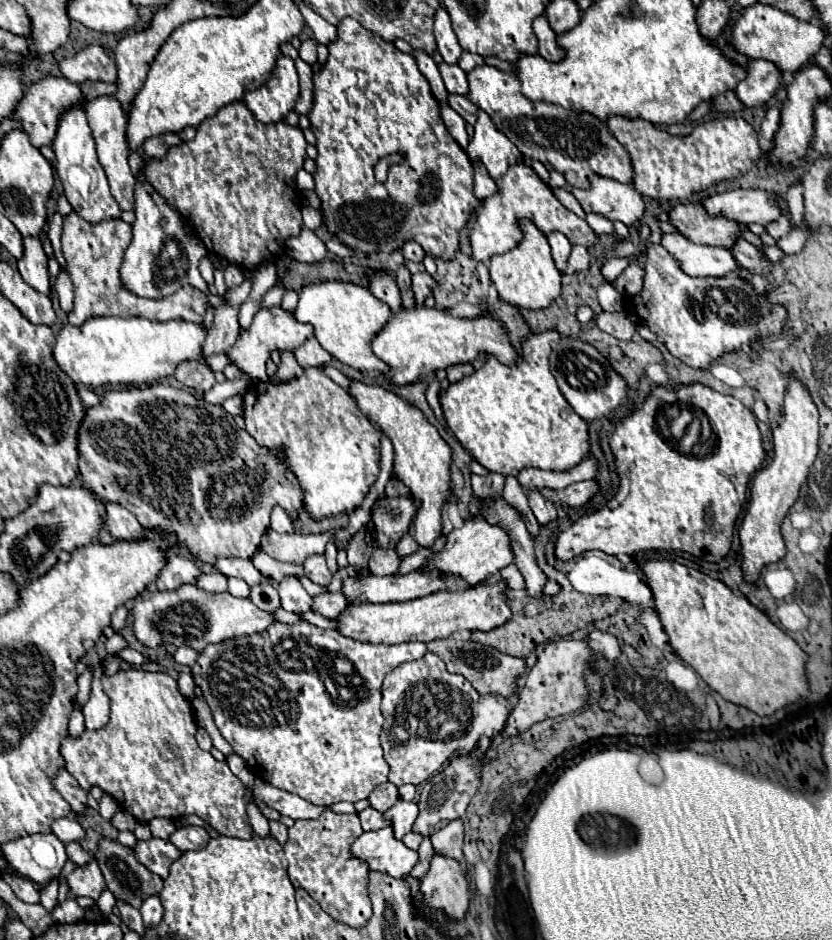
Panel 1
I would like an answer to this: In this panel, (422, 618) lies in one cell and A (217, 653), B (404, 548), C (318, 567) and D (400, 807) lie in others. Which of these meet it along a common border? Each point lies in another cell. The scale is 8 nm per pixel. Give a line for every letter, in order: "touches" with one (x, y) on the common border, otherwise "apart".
A: touches (378, 643)
B: apart
C: apart
D: apart

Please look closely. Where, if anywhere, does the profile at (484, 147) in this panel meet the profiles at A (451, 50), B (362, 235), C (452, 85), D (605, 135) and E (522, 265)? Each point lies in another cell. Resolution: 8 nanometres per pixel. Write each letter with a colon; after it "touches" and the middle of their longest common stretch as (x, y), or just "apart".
A: apart
B: touches (468, 156)
C: apart
D: touches (501, 132)
E: apart

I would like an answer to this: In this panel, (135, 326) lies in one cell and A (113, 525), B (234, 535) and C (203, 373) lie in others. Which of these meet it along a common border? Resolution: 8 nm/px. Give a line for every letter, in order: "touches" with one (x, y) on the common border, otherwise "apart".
A: apart
B: touches (148, 384)
C: touches (182, 361)

